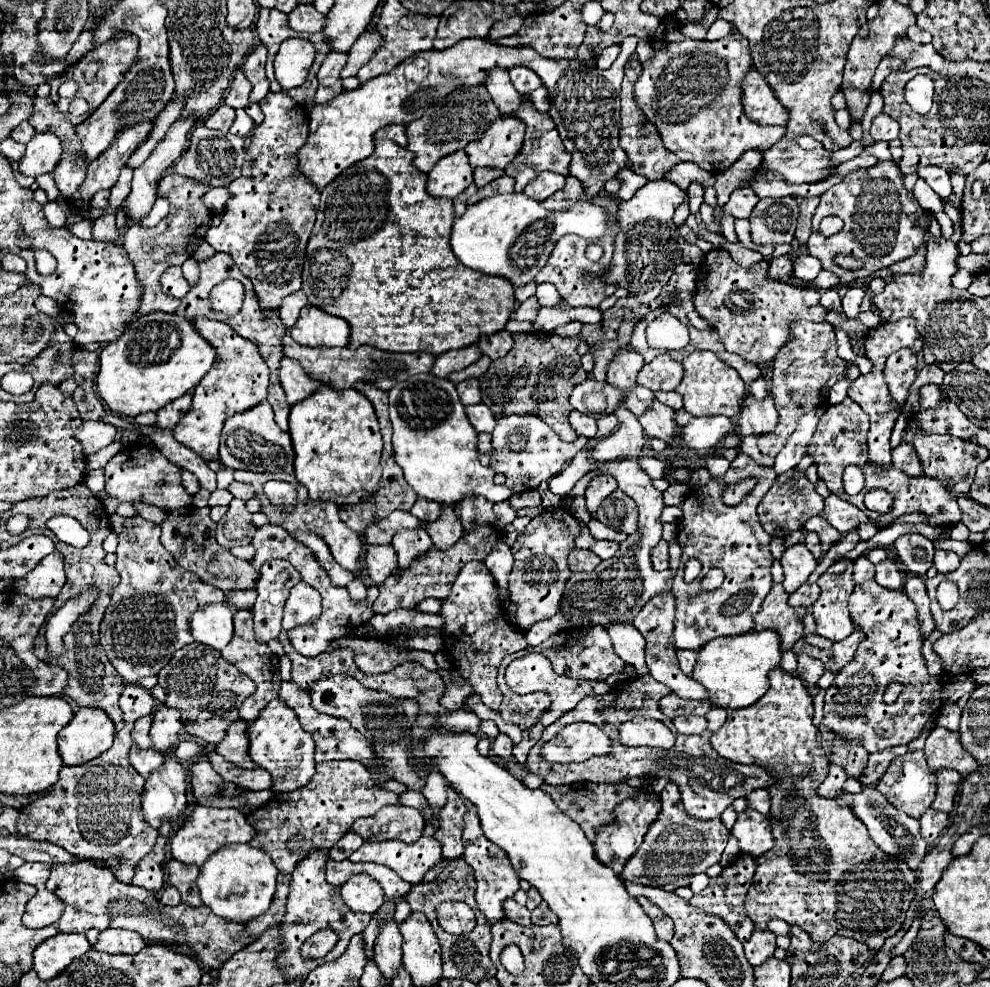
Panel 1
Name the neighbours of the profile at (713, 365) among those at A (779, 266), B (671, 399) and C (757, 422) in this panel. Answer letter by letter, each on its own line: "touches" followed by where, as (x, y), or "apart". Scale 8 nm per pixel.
A: apart
B: touches (681, 396)
C: touches (741, 405)

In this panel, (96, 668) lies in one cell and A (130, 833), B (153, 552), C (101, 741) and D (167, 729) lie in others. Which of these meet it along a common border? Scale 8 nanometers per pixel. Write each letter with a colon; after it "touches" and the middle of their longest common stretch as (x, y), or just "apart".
A: touches (121, 710)
B: touches (105, 651)
C: touches (102, 711)
D: apart

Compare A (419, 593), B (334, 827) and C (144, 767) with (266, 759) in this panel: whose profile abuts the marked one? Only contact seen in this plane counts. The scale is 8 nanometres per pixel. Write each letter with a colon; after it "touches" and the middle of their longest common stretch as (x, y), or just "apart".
A: apart
B: touches (301, 787)
C: apart

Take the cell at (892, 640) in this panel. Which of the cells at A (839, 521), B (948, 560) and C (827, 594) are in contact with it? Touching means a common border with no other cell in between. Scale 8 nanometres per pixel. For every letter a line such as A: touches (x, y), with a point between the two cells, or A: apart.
A: apart
B: apart
C: touches (848, 607)

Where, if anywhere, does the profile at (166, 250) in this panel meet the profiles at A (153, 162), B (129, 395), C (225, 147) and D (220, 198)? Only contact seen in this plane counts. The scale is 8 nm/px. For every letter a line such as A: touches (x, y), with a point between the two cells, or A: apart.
A: touches (159, 180)
B: touches (157, 311)
C: touches (190, 179)
D: touches (205, 203)

